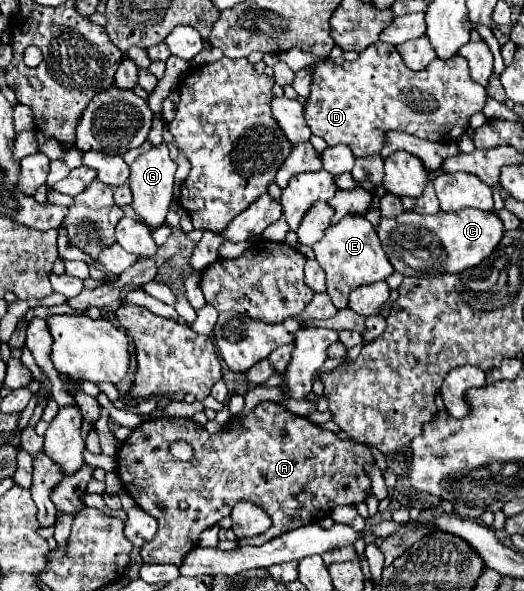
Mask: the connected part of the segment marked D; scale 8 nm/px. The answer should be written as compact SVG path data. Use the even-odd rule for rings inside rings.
M373 43L365 51L359 53L357 61L345 61L335 65L333 59L319 61L313 69L311 93L305 103L305 123L313 135L319 135L327 141L327 145L343 143L347 145L355 157L379 153L385 143L385 131L405 131L409 135L429 139L429 141L457 141L469 127L469 117L477 111L483 111L487 101L487 91L469 77L467 61L461 55L451 57L449 61L433 59L425 71L411 71L397 49L389 43Z

